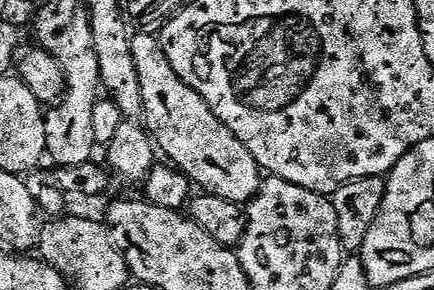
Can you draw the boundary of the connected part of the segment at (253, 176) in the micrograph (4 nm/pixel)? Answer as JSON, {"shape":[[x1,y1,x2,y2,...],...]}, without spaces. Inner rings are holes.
{"shape":[[132,34,131,53,141,85,145,127,154,146,168,155,170,162,182,171,196,188,208,195,225,197,246,205,259,191,261,168,245,145,209,109,209,105,169,65,158,38]]}

